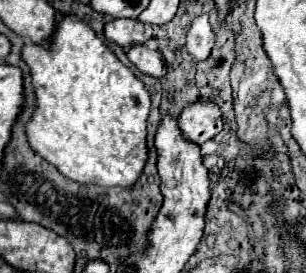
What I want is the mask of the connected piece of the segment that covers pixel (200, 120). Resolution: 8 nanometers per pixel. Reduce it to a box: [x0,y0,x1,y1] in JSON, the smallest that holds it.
[178,101,222,145]

